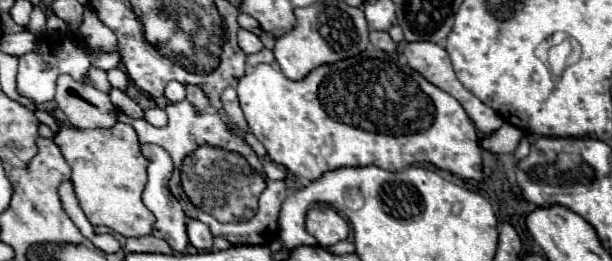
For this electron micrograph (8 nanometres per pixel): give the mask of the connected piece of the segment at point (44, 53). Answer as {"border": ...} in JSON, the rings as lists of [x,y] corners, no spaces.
{"border":[[[44,37],[40,41],[40,49],[38,51],[22,55],[18,61],[20,61],[18,63],[18,87],[16,87],[18,93],[28,95],[30,99],[34,99],[34,103],[46,103],[46,101],[50,101],[54,97],[56,77],[60,73],[70,73],[74,79],[84,81],[88,65],[96,65],[96,67],[100,67],[104,71],[114,69],[120,63],[120,53],[110,53],[110,55],[96,53],[96,51],[88,51],[88,49],[80,47],[78,43],[70,41],[68,37],[56,37],[56,39]]]}

